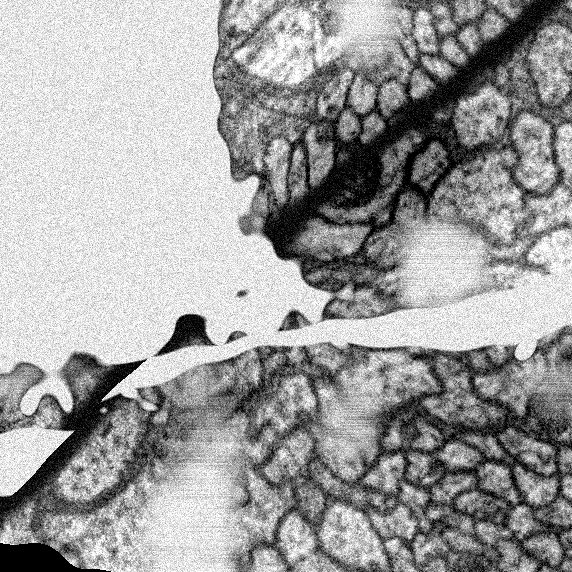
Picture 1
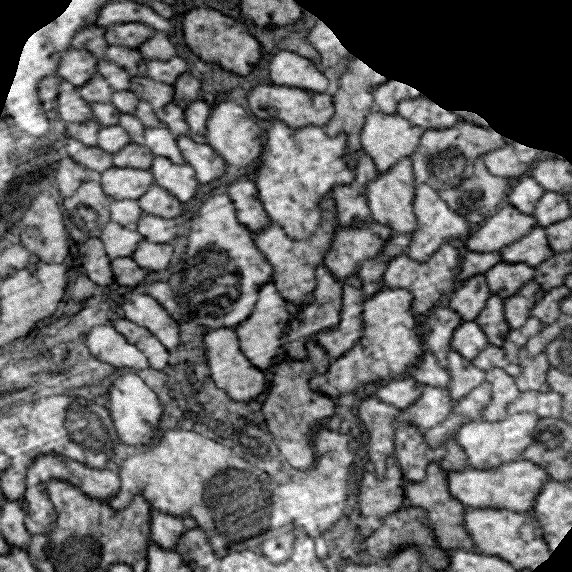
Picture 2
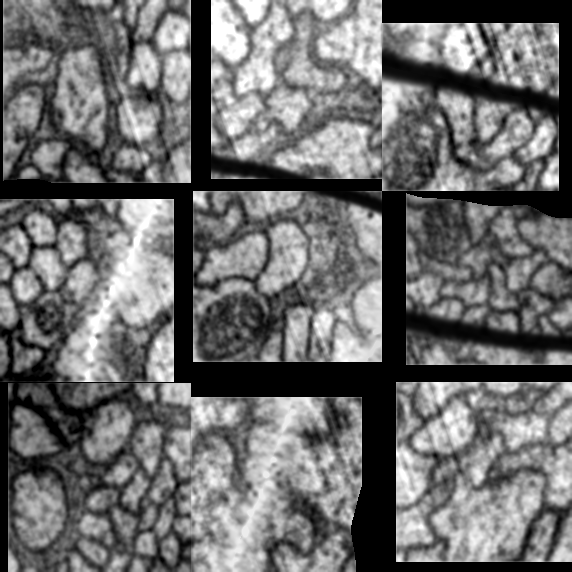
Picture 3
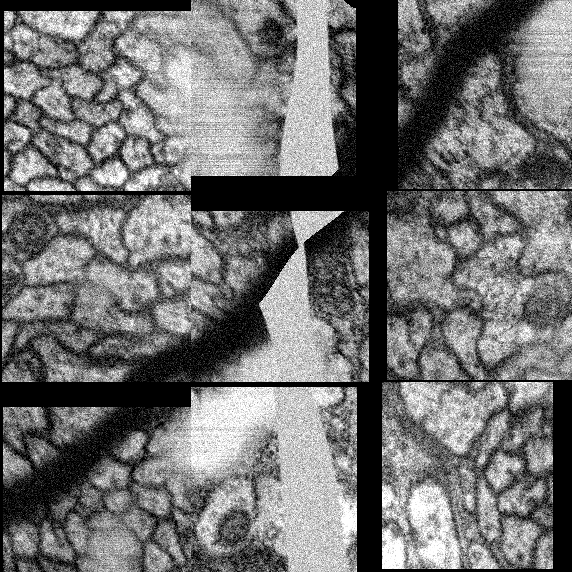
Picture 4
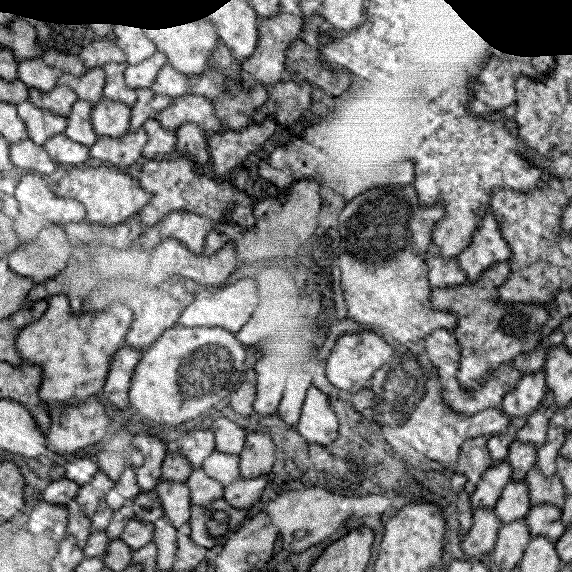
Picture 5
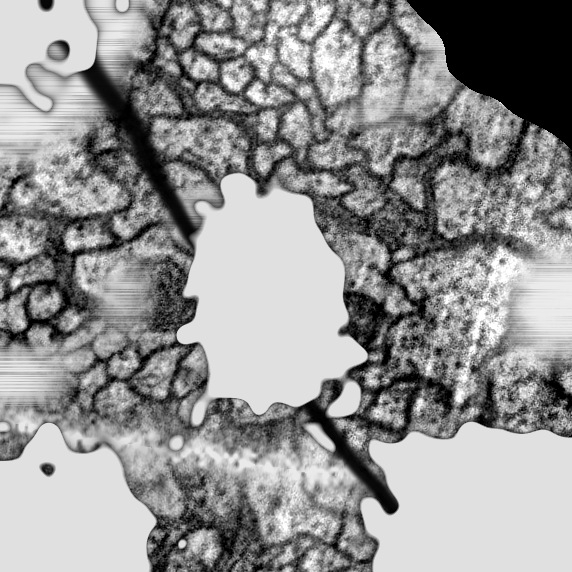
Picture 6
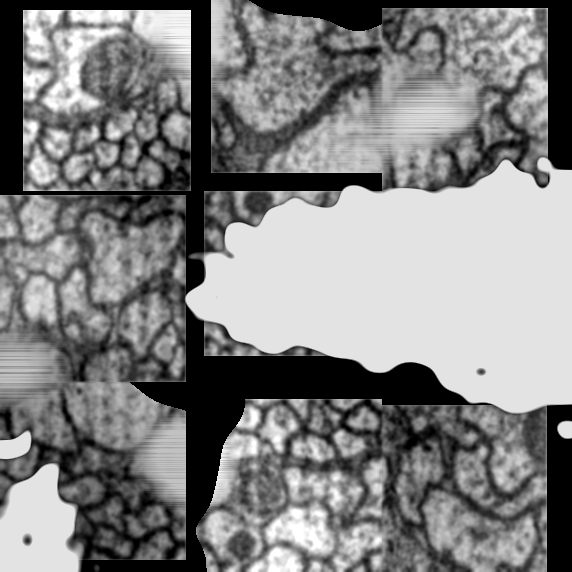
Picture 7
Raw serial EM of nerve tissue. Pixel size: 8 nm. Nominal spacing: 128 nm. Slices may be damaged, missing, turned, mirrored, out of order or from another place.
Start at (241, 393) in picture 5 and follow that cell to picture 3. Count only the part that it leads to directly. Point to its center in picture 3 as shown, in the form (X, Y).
(271, 350)

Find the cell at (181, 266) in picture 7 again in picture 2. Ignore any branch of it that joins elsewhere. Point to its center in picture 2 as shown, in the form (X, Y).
(250, 213)

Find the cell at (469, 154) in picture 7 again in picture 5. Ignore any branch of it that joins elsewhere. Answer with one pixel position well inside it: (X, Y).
(442, 272)

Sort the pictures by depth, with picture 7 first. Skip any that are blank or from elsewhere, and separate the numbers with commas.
7, 4, 6, 1, 2, 3, 5

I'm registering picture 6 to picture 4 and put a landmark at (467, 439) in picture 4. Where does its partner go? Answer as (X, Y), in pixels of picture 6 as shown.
(264, 544)

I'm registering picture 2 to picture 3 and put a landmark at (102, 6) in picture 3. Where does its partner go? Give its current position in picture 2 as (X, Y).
(7, 429)

